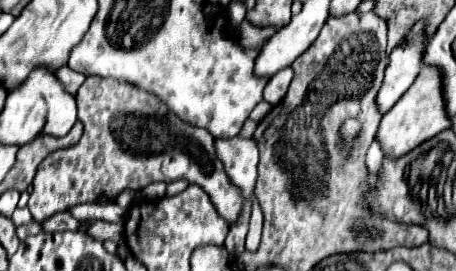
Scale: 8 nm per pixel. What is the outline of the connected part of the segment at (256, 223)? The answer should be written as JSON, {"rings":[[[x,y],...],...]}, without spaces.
{"rings":[[[254,192],[252,193],[251,198],[252,212],[249,222],[249,230],[245,241],[245,249],[250,252],[255,252],[258,249],[261,241],[263,214]]]}

